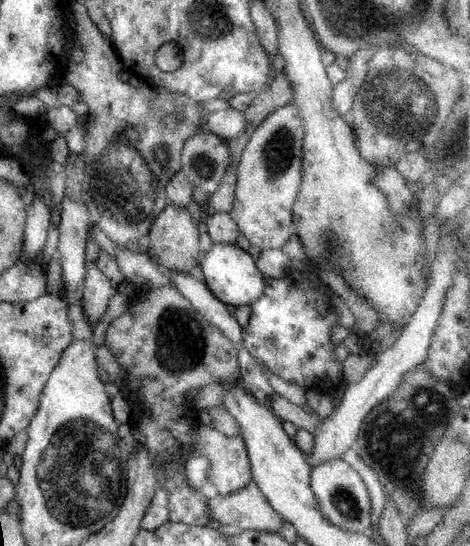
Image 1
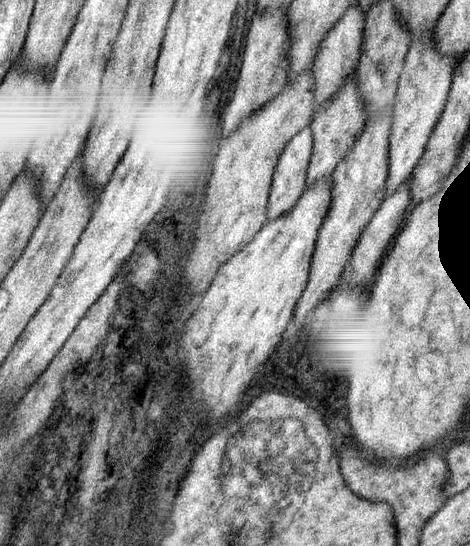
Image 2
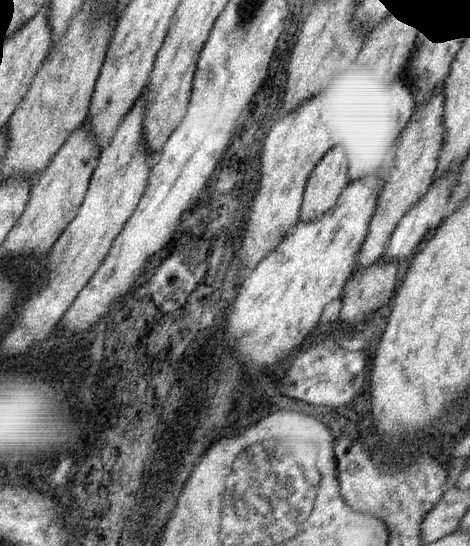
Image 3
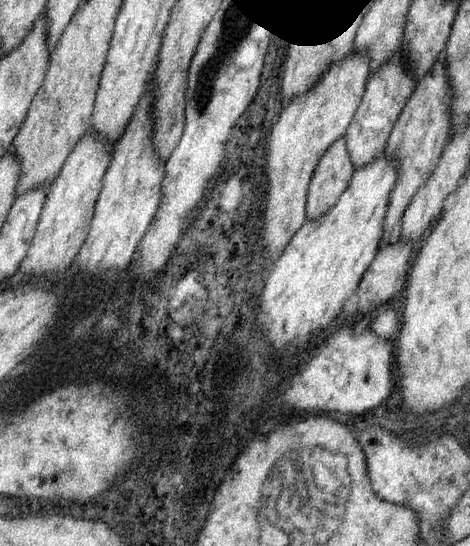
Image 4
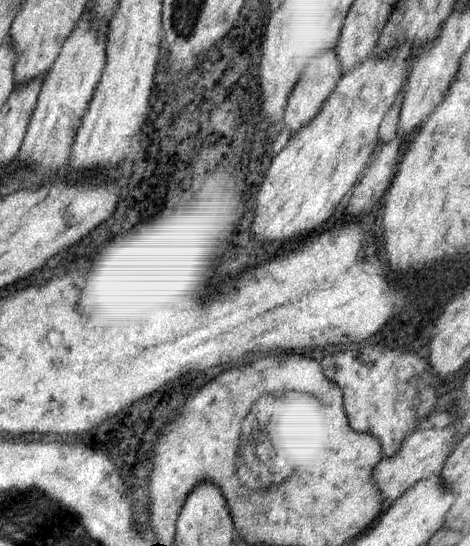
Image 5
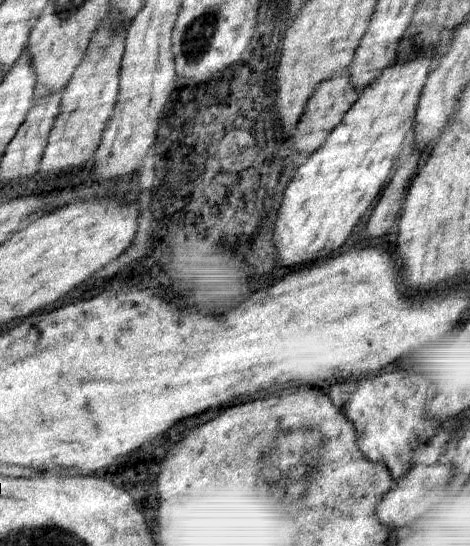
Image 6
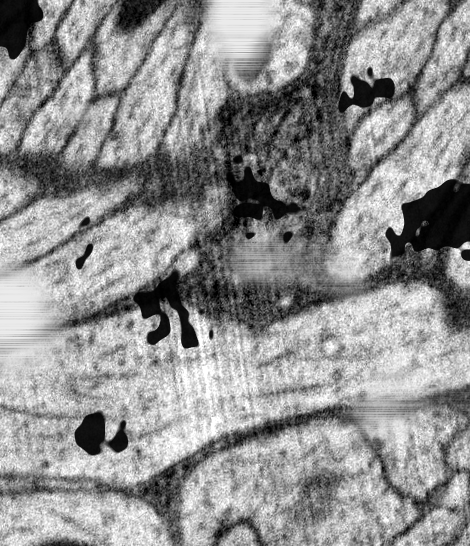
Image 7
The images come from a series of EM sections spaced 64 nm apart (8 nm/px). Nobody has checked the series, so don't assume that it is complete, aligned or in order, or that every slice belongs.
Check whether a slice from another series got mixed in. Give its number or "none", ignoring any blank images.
1

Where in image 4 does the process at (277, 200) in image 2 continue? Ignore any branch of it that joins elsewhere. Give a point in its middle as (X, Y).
(337, 170)

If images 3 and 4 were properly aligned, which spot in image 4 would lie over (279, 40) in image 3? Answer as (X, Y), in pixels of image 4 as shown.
(267, 49)

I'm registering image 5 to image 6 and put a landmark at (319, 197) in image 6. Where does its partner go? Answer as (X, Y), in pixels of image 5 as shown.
(309, 164)

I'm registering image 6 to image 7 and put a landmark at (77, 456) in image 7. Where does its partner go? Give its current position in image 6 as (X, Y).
(49, 441)

